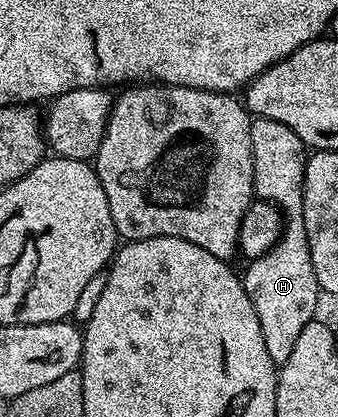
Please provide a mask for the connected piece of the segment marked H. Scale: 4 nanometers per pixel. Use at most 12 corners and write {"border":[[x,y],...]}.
{"border":[[251,126],[253,190],[285,229],[243,272],[267,354],[291,358],[318,315],[303,222],[307,146]]}

